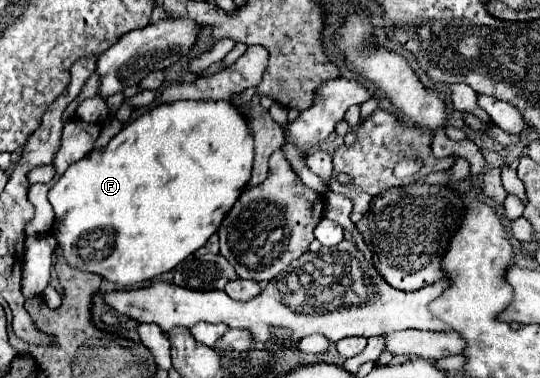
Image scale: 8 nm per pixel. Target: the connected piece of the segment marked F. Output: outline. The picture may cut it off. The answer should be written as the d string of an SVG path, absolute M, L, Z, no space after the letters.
M174 101L166 105L156 105L152 111L144 111L134 121L124 125L124 129L110 139L110 143L104 149L90 151L86 157L76 161L66 173L52 185L48 193L48 201L54 209L54 237L58 241L58 247L62 249L62 255L66 263L72 269L82 269L86 273L98 273L100 277L120 285L120 287L132 287L142 281L150 281L162 273L172 271L178 263L182 263L188 255L192 255L196 249L200 249L212 233L218 231L222 219L228 215L232 205L236 203L238 195L242 193L242 187L250 179L252 171L252 159L254 159L254 139L250 135L250 129L242 117L242 113L228 101Z

